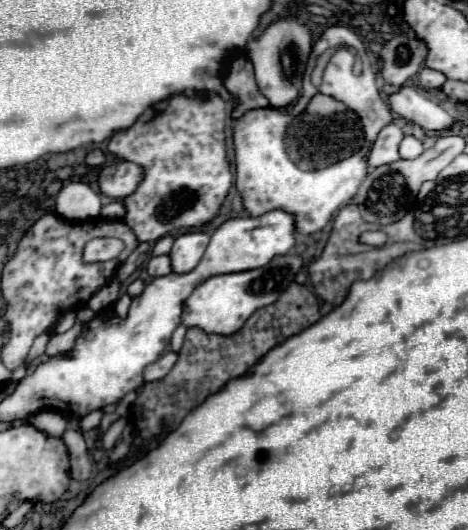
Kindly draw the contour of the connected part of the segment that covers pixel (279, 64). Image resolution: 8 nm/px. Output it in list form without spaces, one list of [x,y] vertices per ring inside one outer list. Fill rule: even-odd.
[[[279,19],[265,29],[265,33],[247,45],[249,57],[255,67],[255,77],[259,89],[269,99],[271,107],[287,107],[291,105],[301,91],[301,71],[305,69],[307,57],[311,53],[311,35],[309,29],[299,25],[295,19]],[[291,71],[291,73],[287,73]]]

